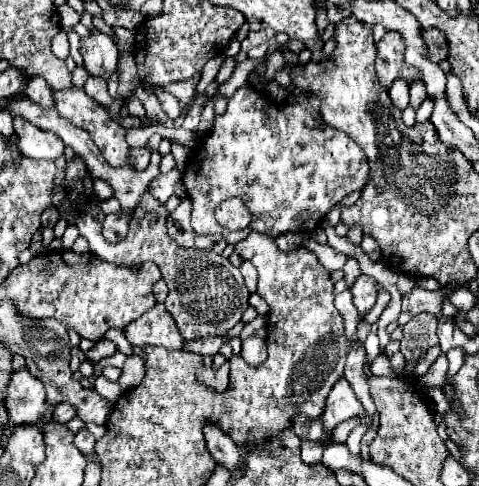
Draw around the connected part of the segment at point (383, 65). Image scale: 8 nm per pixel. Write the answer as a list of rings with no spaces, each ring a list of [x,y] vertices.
[[[388,31],[378,45],[376,73],[384,89],[390,89],[392,81],[400,77],[406,79],[408,83],[412,83],[414,79],[420,79],[418,71],[404,63],[404,41],[396,31]]]

